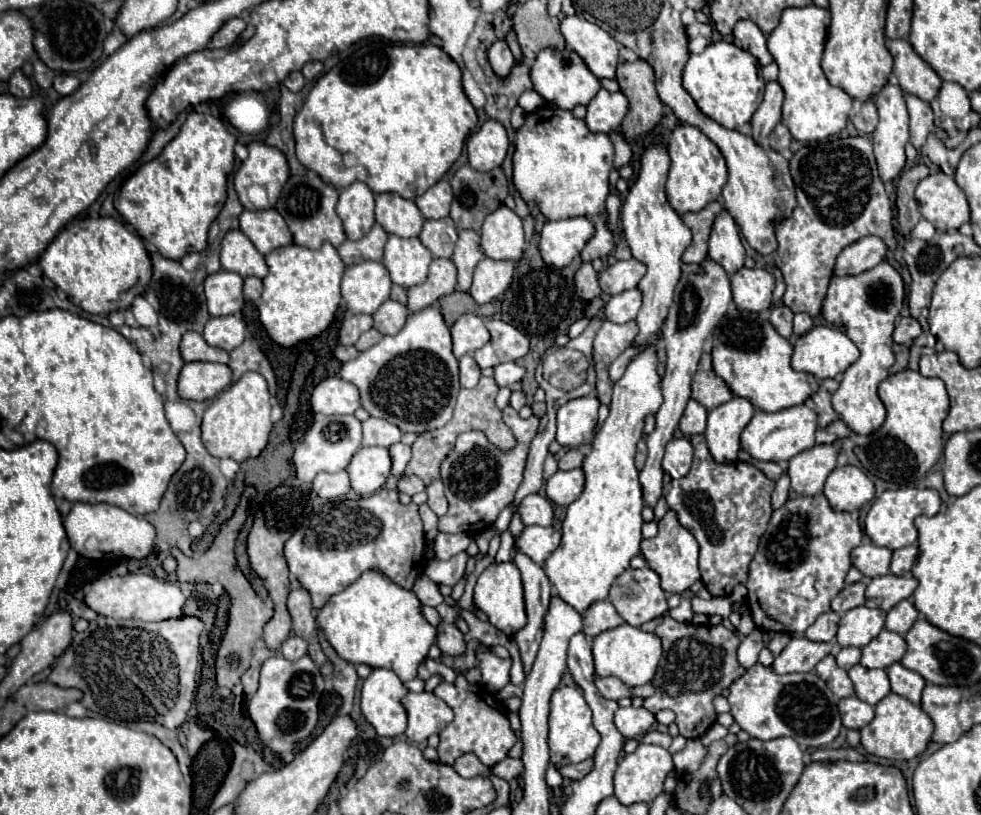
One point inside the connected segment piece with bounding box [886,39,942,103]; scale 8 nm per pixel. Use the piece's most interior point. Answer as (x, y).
(915, 76)

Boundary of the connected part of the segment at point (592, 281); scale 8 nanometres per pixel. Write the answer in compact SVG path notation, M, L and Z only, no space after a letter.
M582 263L582 267L576 271L576 293L584 301L592 301L594 297L600 295L600 285L598 285L598 273L594 271L592 263Z

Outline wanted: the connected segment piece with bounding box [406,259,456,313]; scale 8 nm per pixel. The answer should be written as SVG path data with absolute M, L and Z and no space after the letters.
M434 259L430 263L428 279L422 285L408 289L408 311L416 313L424 307L434 305L440 297L450 295L456 287L456 267L450 259Z

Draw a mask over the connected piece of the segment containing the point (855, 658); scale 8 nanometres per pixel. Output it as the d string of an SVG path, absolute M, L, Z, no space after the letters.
M844 647L844 649L840 649L838 651L838 655L836 655L836 663L842 667L842 669L850 669L850 667L854 667L856 663L860 661L860 649L858 647Z

